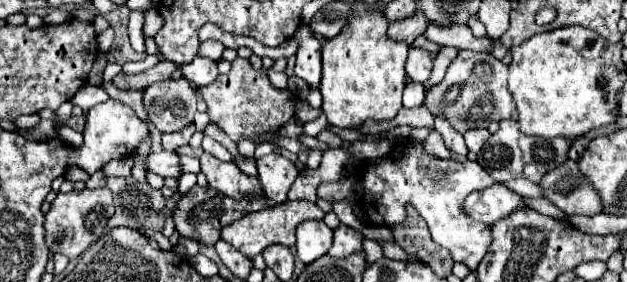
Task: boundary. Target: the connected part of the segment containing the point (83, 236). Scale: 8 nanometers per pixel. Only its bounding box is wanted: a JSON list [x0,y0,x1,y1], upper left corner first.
[46,188,114,258]

